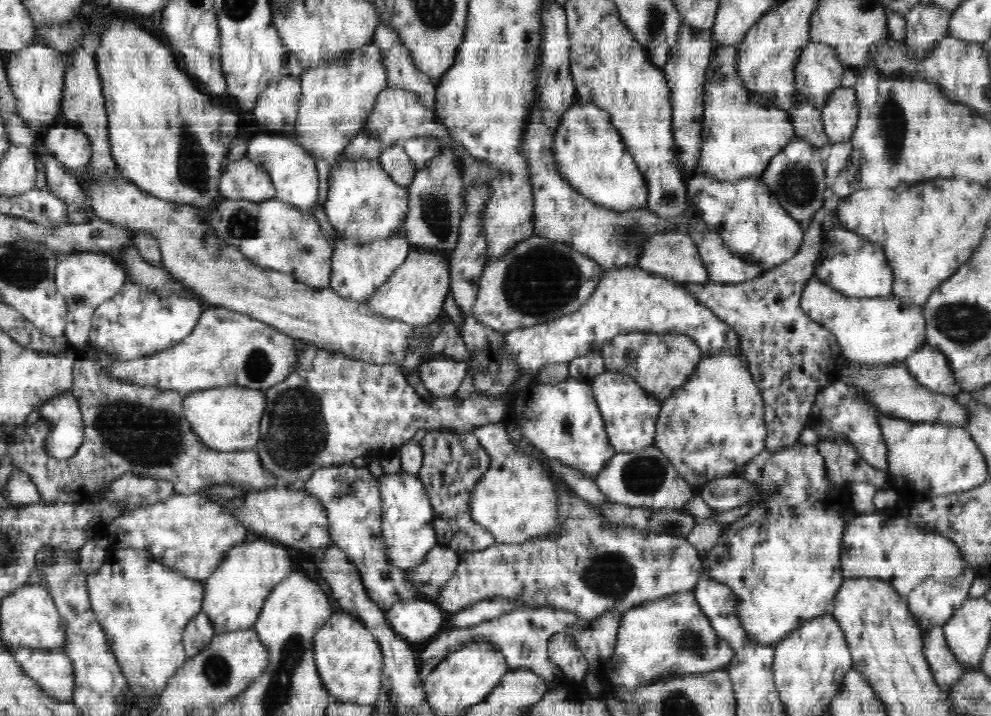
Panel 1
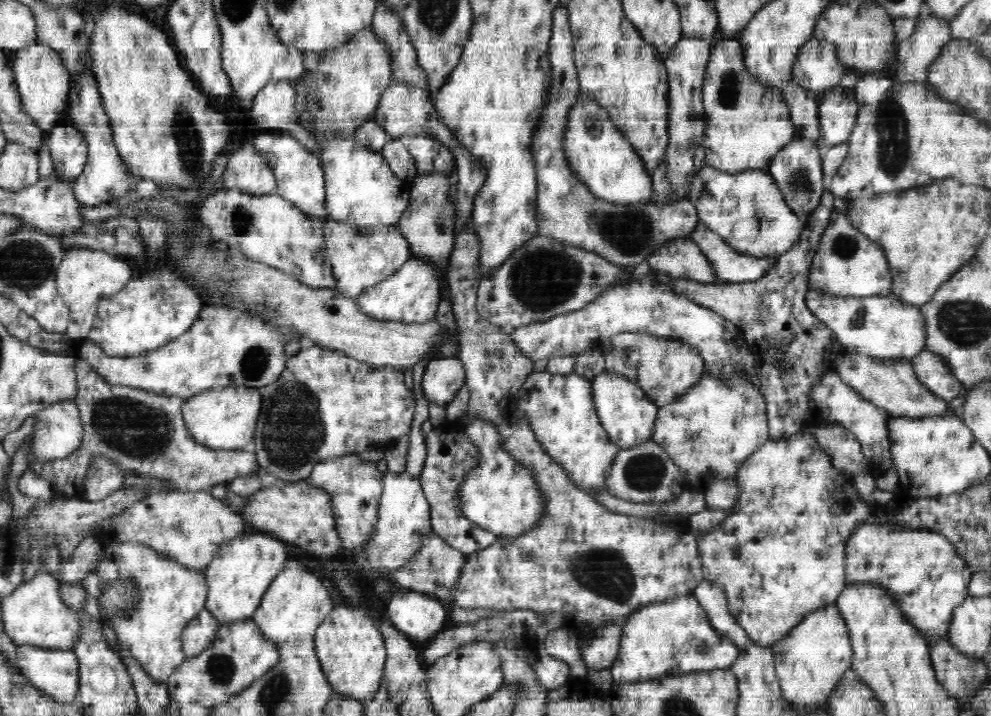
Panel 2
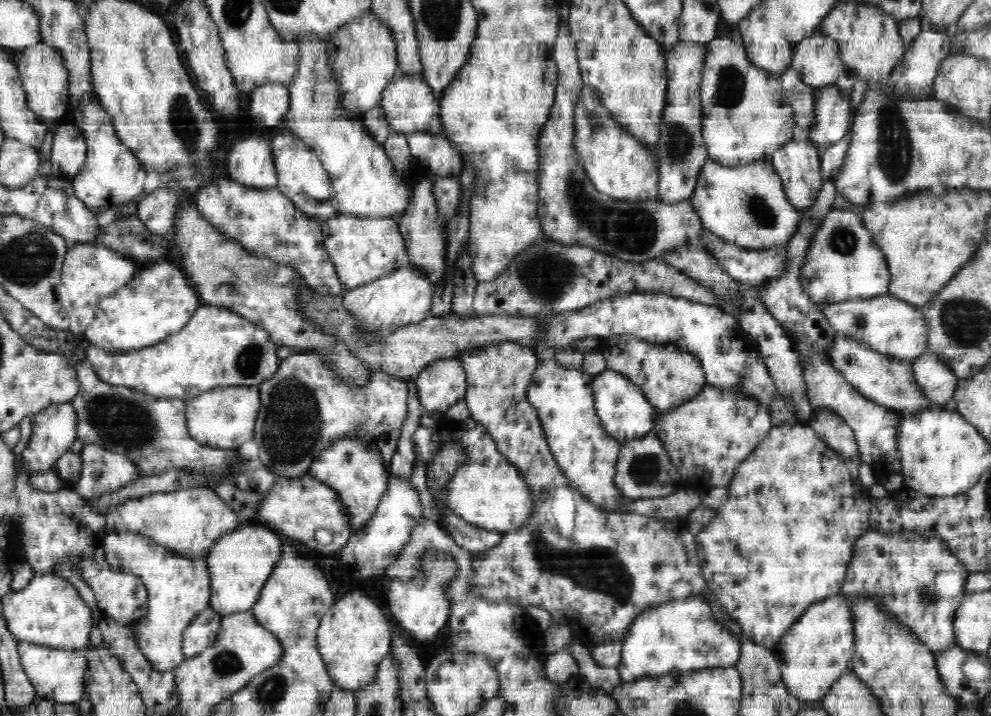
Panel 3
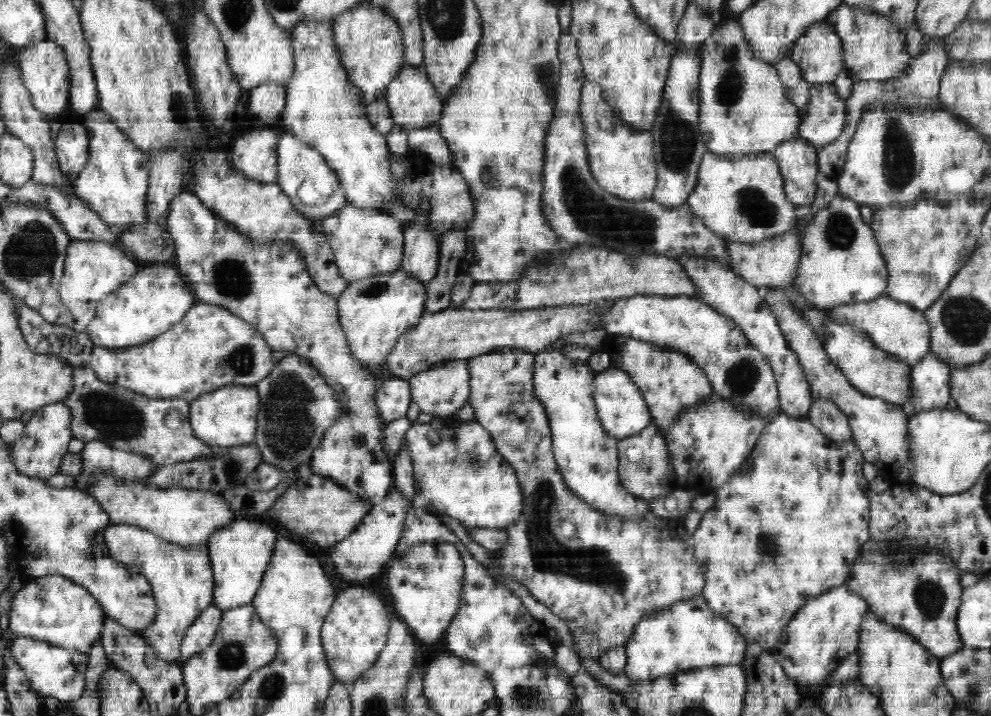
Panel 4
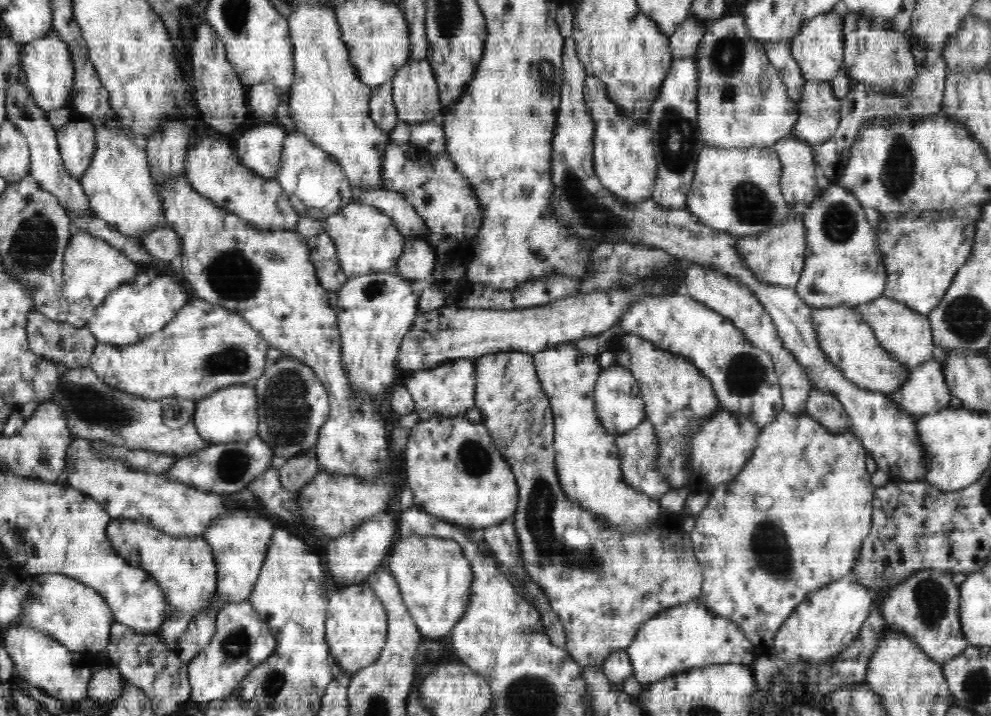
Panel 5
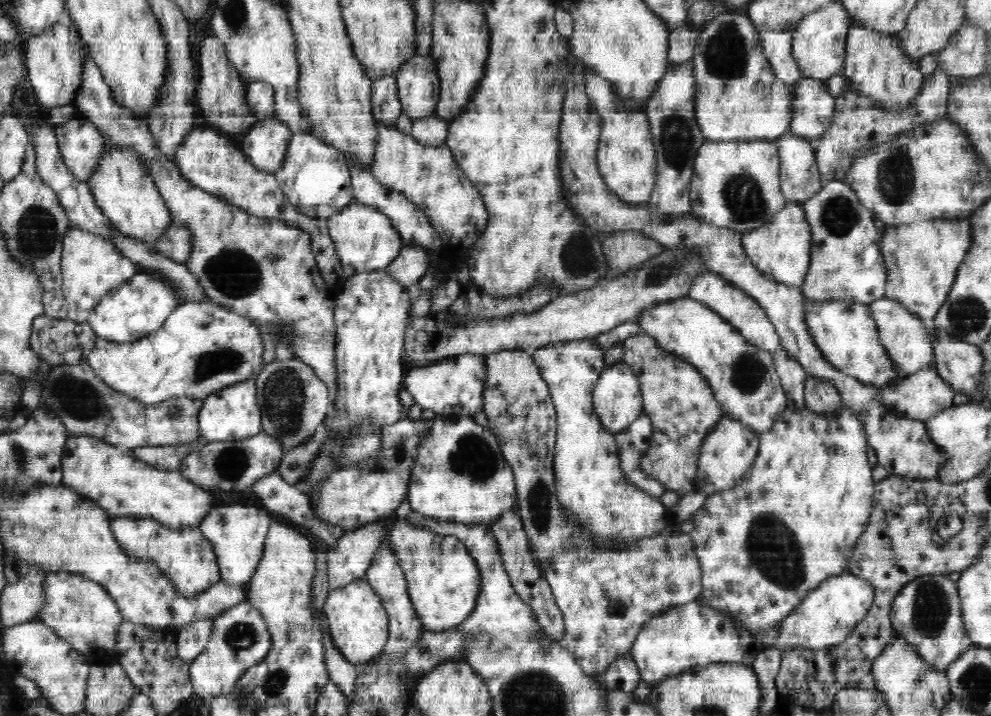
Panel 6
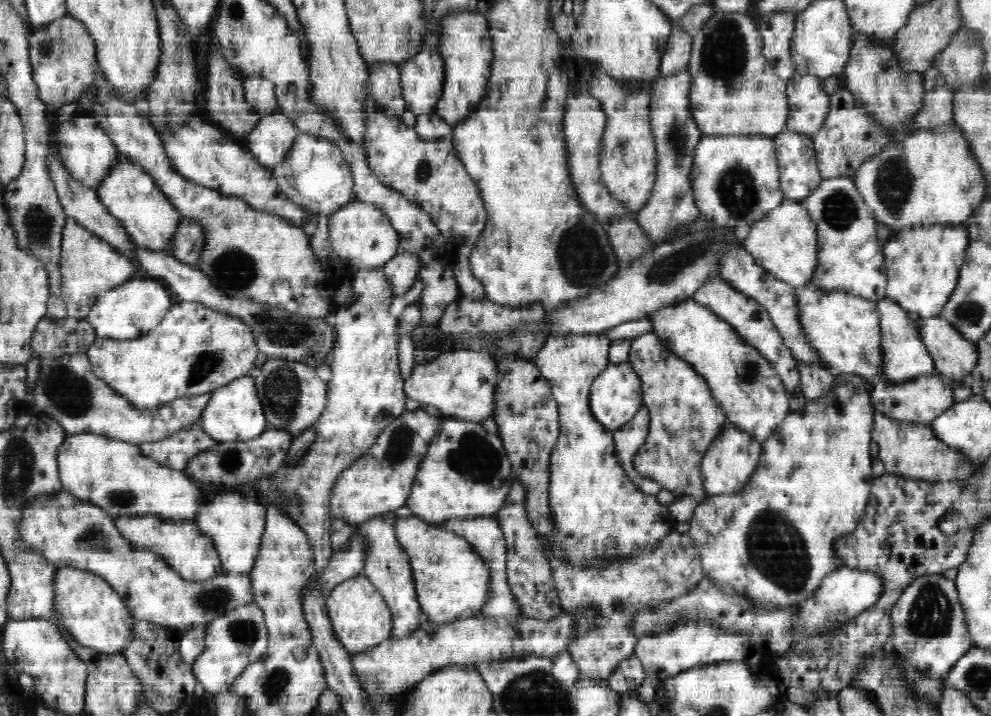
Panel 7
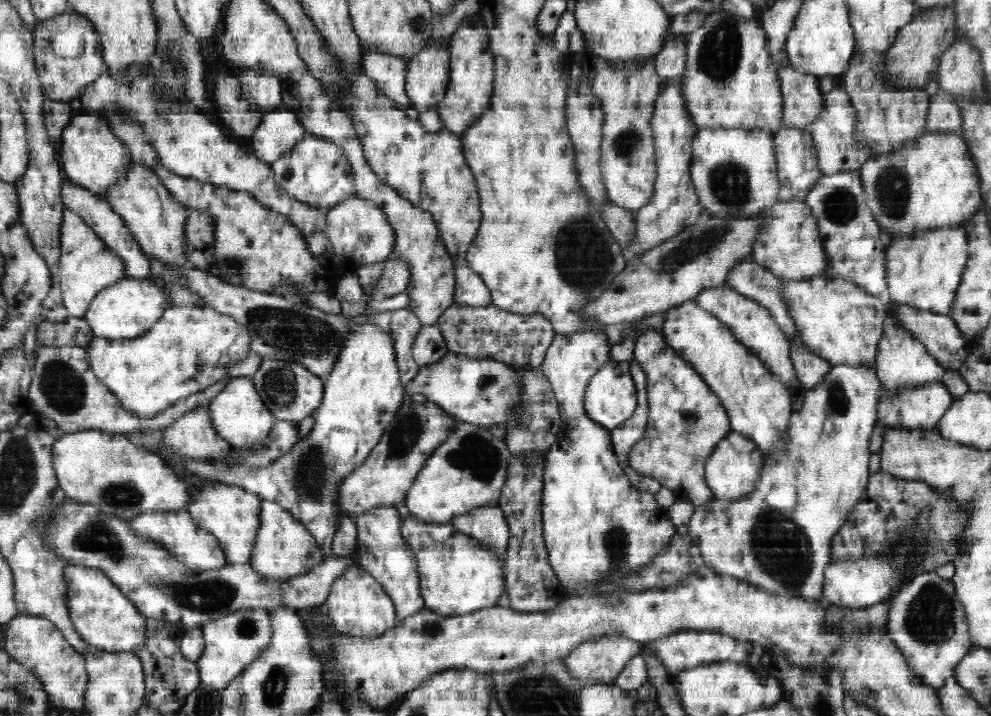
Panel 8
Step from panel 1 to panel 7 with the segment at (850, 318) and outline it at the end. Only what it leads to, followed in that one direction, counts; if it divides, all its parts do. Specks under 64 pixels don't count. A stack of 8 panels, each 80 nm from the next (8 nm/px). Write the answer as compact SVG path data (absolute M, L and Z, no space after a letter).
M880 299L878 301L880 312L881 331L881 358L882 376L886 384L904 384L922 376L937 374L935 360L925 347L924 341L920 338L917 328L912 323L913 315L908 314L896 301L892 299Z

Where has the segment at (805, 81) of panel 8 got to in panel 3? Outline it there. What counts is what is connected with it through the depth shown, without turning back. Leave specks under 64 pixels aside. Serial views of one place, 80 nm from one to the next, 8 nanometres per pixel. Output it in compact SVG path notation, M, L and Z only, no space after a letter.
M835 84L816 89L813 97L813 124L807 133L814 144L827 147L842 140L853 122L852 106Z

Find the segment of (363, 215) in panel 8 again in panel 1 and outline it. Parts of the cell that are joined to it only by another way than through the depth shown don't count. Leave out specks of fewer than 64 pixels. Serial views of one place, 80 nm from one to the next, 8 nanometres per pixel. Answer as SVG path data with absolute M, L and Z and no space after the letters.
M335 232L335 243L332 246L332 278L329 287L334 290L340 297L346 299L352 299L359 303L365 303L368 298L372 297L377 289L382 284L385 284L389 280L390 276L393 276L393 272L396 271L411 254L412 246L410 242L401 233L393 233L392 236L382 237L380 239L374 239L372 241L356 241L355 243L348 243L348 240L344 236L337 236Z

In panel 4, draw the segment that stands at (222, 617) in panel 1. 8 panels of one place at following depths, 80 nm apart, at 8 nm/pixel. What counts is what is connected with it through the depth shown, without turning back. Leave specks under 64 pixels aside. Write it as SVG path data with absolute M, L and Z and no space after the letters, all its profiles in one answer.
M243 517L222 527L208 539L208 546L215 580L213 605L221 611L226 611L242 604L251 604L254 600L260 582L269 568L278 535L270 526L266 526L266 522L256 524Z

